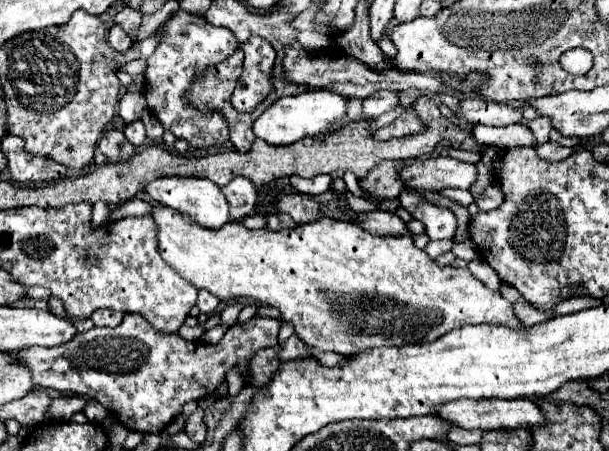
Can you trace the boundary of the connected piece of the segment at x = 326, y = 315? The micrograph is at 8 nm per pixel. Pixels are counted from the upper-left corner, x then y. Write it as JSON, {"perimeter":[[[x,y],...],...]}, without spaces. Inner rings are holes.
{"perimeter":[[[153,206],[149,216],[157,224],[157,242],[161,258],[197,290],[209,290],[219,300],[253,298],[259,304],[275,306],[281,318],[295,328],[295,334],[313,348],[333,350],[355,356],[375,346],[403,346],[433,342],[449,330],[465,324],[491,324],[521,330],[513,316],[511,302],[499,292],[489,290],[467,268],[439,266],[425,250],[413,244],[413,238],[379,238],[351,222],[323,218],[311,224],[271,232],[247,230],[241,222],[229,222],[221,230],[203,230],[187,216],[175,214],[165,206]]]}

